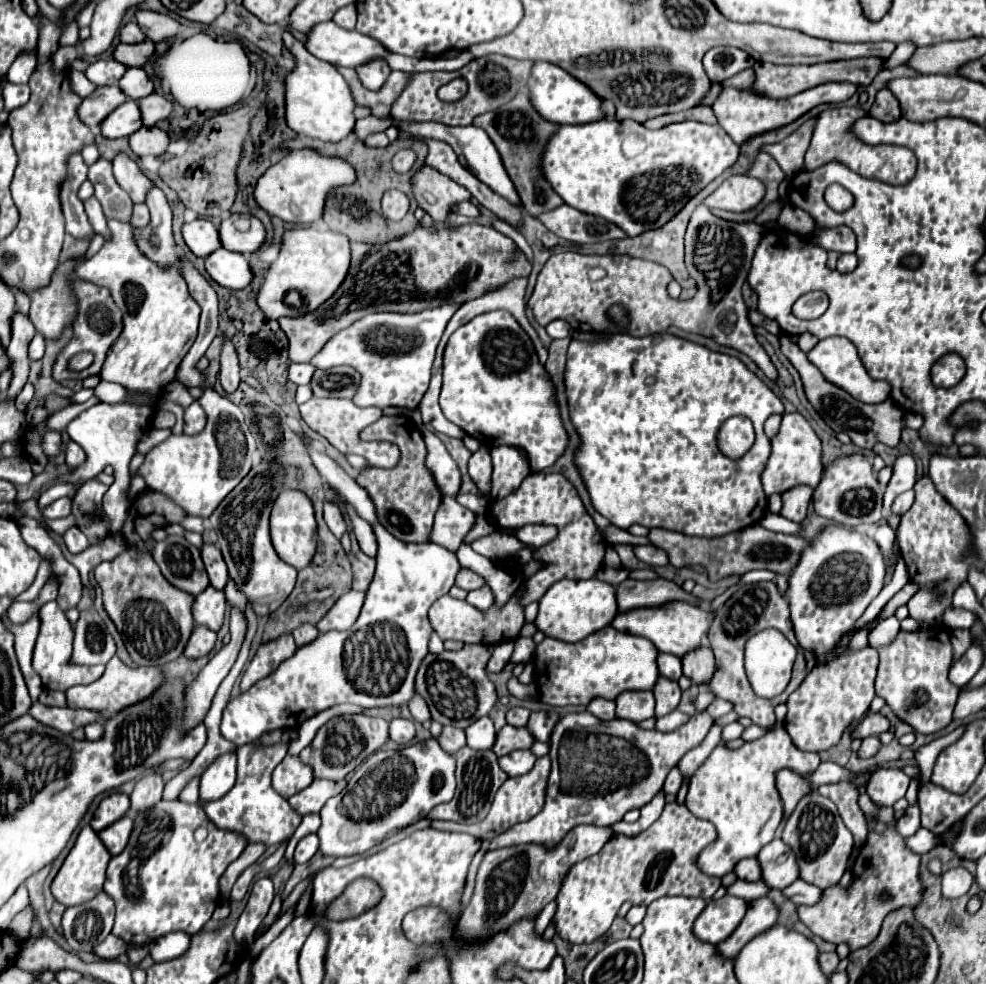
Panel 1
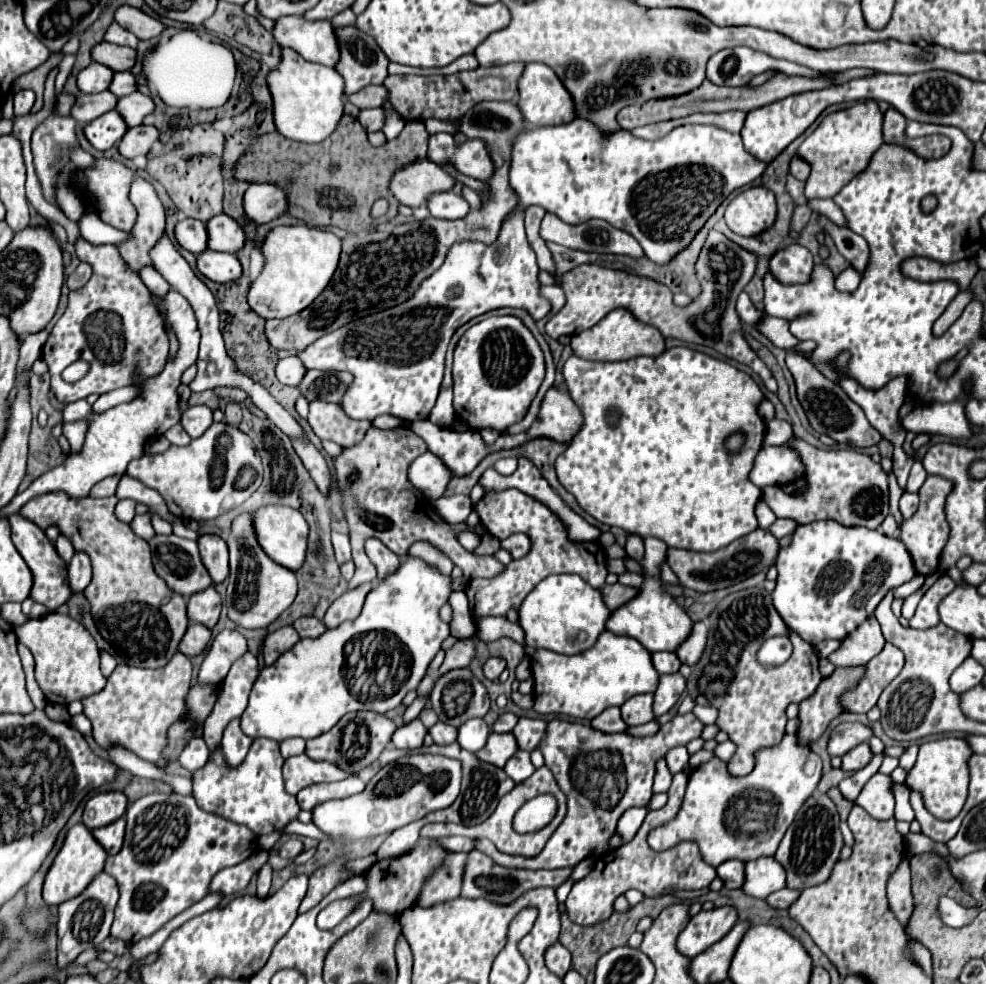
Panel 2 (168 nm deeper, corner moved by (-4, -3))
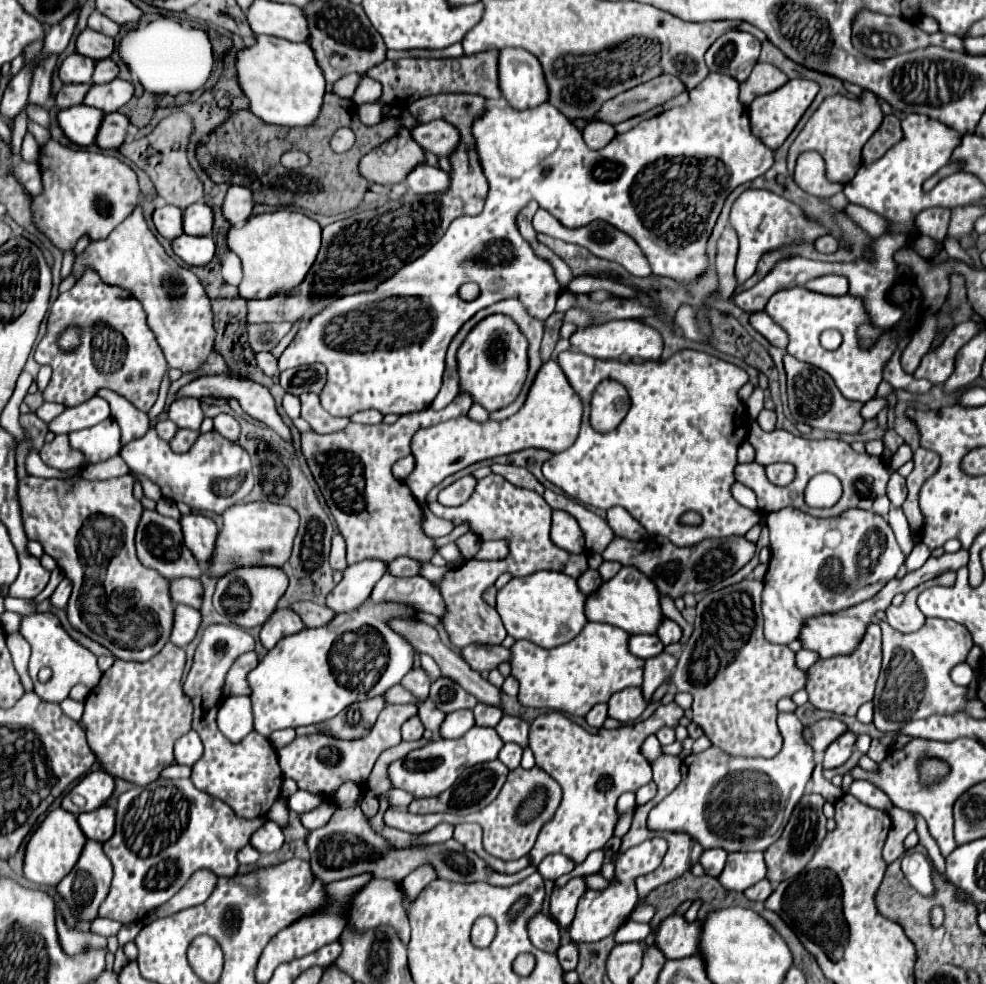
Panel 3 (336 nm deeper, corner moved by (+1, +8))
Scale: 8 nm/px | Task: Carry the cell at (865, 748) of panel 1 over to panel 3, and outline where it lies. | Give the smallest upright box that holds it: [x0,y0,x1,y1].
[822,731,856,769]

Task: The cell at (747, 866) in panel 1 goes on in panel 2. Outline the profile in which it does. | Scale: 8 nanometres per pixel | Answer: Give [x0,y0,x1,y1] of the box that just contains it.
[717,860,745,888]

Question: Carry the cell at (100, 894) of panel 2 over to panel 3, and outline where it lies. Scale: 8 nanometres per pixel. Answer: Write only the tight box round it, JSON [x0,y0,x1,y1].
[58,839,112,921]

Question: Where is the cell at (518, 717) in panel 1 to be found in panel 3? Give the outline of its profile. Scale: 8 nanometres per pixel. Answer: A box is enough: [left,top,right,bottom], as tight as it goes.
[472,703,504,727]

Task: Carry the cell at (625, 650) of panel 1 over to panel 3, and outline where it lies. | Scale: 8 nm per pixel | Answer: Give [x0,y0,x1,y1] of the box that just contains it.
[510,622,644,717]

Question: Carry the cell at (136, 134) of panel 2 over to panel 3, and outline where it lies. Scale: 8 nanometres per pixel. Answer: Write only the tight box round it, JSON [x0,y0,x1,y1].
[96,113,130,149]

